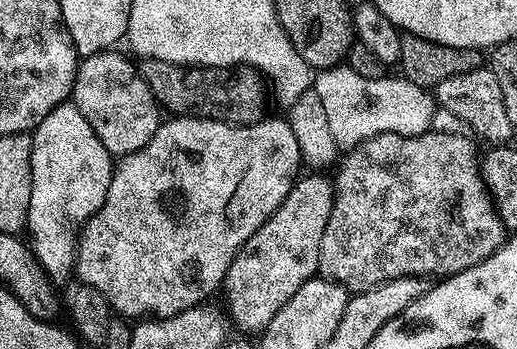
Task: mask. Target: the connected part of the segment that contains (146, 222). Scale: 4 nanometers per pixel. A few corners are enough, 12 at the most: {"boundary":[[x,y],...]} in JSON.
{"boundary":[[281,116],[163,120],[76,276],[126,319],[221,290],[303,168]]}

